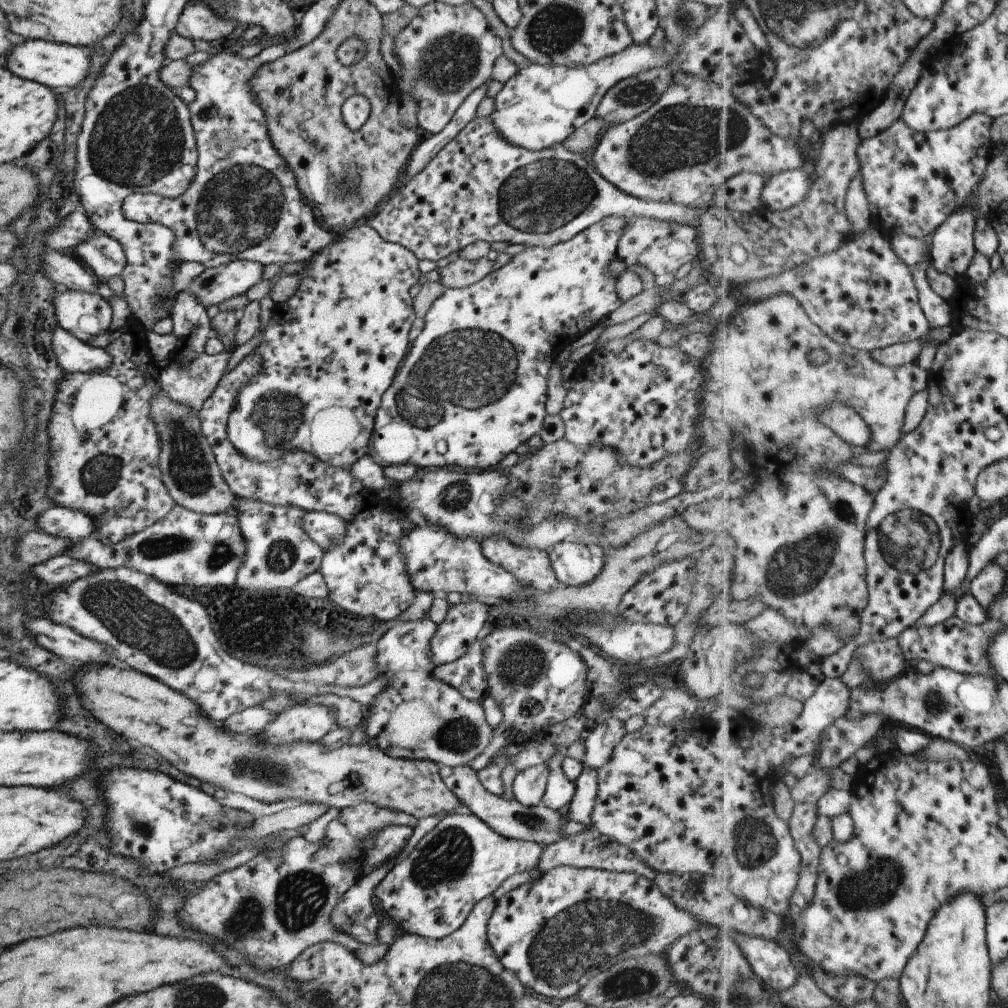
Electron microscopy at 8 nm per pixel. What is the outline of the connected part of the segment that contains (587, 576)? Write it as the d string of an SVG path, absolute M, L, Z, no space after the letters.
M559 541L547 550L555 578L561 586L582 587L591 582L602 569L605 557L594 557L586 545Z

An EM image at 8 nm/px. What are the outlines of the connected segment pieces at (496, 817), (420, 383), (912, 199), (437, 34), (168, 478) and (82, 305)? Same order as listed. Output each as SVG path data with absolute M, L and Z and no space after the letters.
M467 765L456 767L438 767L438 775L443 784L458 798L460 804L469 808L471 814L482 820L491 830L498 832L508 839L521 839L533 841L538 845L545 846L555 842L559 838L559 829L565 824L561 812L552 811L539 804L535 807L521 806L515 799L502 800L497 795L486 791L479 783L476 772Z
M606 216L591 226L580 230L569 240L553 246L527 247L511 257L511 260L498 270L491 271L481 280L460 289L444 288L443 294L434 300L434 303L423 315L423 327L415 340L410 341L409 352L403 358L401 374L397 372L389 388L383 392L381 402L377 406L373 421L371 436L369 436L366 454L377 464L402 465L412 464L419 470L437 469L442 466L471 468L471 470L485 470L495 466L506 454L514 452L519 444L523 444L529 437L538 434L545 414L545 389L547 386L547 371L557 353L564 348L571 335L583 334L595 324L603 321L612 310L622 302L616 295L614 282L616 277L606 274L608 262L617 258L616 244L624 231L626 219L618 216Z
M973 115L965 123L952 129L919 132L903 119L886 128L877 136L862 139L858 148L862 178L866 195L873 210L873 221L890 230L894 236L907 233L920 239L932 236L961 205L965 204L972 192L978 189L985 178L989 163L995 156L992 140L994 118L989 115Z
M433 1L415 10L418 14L393 38L393 54L399 64L399 75L395 82L400 92L399 100L405 93L405 96L411 96L417 104L417 130L422 135L430 136L438 133L449 122L464 98L490 78L493 62L502 54L501 39L487 27L481 11L470 3L453 7Z
M159 388L150 396L148 417L158 434L161 480L175 504L204 515L211 512L232 514L235 495L222 479L211 447L200 429L198 413L190 406L171 400Z
M61 288L50 300L57 326L85 342L101 332L107 332L112 310L108 302L96 293Z

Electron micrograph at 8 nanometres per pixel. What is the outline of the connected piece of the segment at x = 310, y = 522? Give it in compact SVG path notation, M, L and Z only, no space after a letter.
M307 511L302 516L302 529L323 552L342 542L346 526L340 516L325 511Z

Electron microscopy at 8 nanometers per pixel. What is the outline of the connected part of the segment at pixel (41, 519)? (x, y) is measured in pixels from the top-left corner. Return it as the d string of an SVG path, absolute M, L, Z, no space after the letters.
M50 505L37 514L34 528L49 536L67 539L73 543L89 536L94 530L94 522L85 513Z

